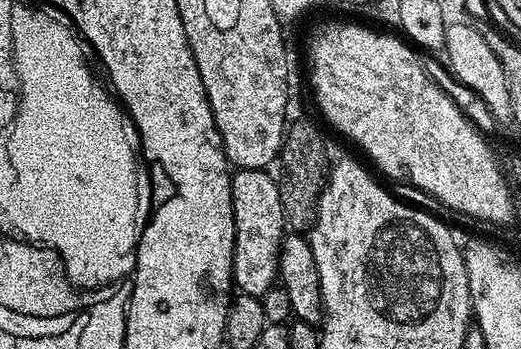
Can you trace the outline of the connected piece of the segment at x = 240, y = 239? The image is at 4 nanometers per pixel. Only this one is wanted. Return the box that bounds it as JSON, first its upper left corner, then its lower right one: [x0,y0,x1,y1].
[232,168,286,298]

